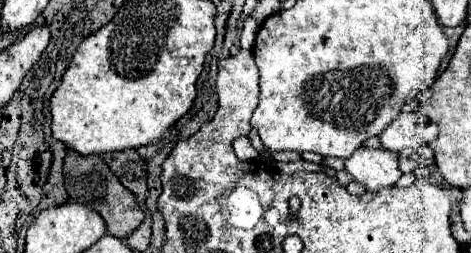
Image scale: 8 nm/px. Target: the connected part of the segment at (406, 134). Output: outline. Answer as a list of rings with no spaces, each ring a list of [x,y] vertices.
[[[400,112],[380,134],[382,146],[392,152],[402,148],[420,148],[438,136],[438,126],[420,112]]]

